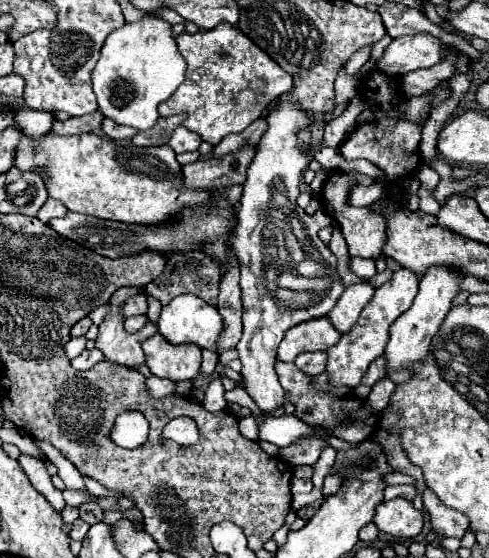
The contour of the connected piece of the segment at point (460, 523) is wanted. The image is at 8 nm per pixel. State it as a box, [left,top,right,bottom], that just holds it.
[422,488,470,538]

